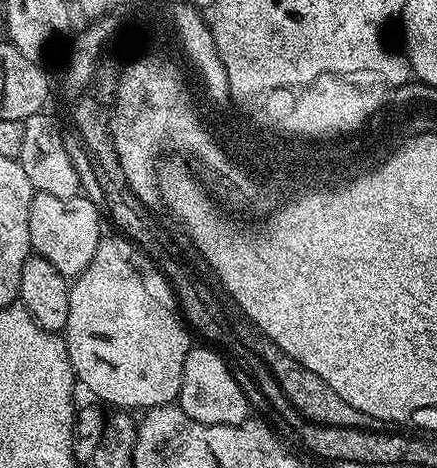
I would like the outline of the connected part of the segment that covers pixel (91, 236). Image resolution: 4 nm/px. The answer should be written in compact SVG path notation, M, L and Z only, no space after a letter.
M35 193L28 211L28 235L31 250L37 256L48 259L60 275L67 279L78 277L92 263L96 247L104 240L102 217L99 206L89 198L79 195L72 199L59 199L56 195Z

